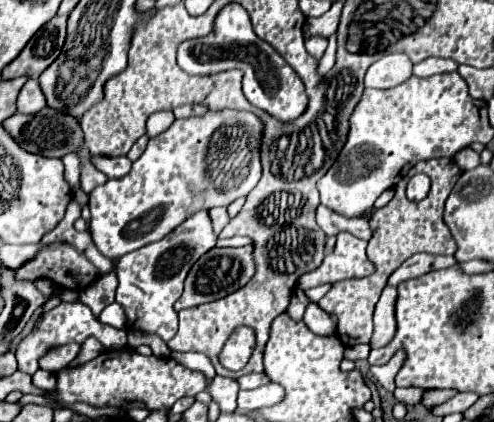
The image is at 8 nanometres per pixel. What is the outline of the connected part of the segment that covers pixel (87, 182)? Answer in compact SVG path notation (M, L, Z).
M80 147L78 157L80 157L80 187L82 187L82 191L90 193L94 187L108 181L108 177L90 163L90 153L86 151L86 147Z

